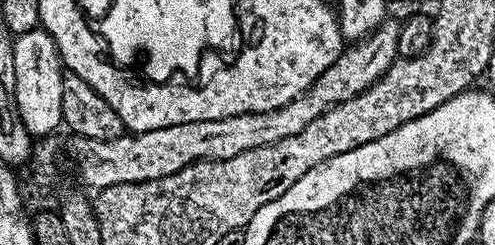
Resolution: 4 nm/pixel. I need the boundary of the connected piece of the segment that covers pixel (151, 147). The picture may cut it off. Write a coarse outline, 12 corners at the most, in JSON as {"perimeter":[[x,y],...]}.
{"perimeter":[[385,18],[276,111],[72,137],[85,188],[170,177],[294,137],[398,58]]}

